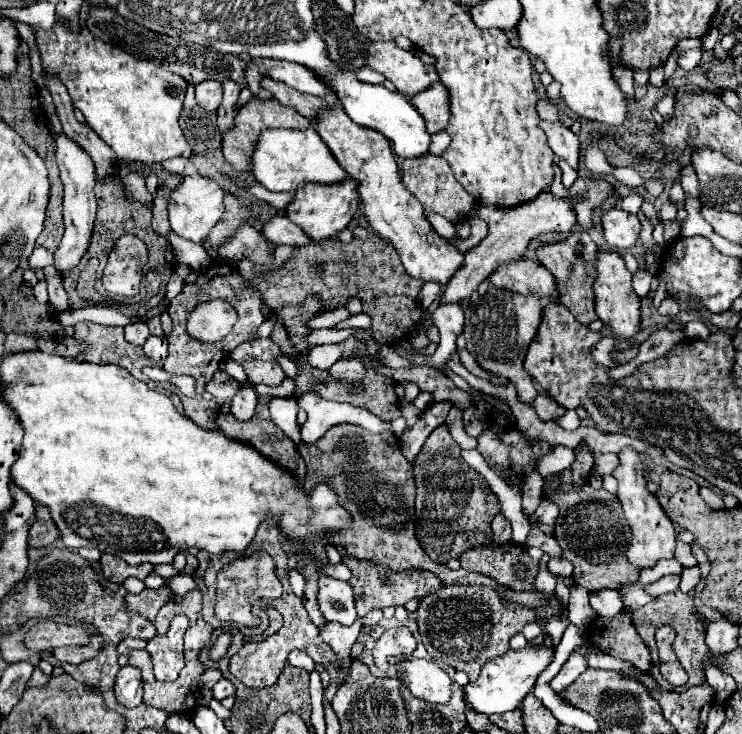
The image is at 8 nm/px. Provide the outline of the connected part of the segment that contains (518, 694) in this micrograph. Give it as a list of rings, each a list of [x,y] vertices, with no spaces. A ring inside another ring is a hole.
[[[543,646],[543,648],[525,648],[521,652],[513,652],[507,650],[503,656],[497,656],[493,660],[489,660],[483,668],[481,674],[475,682],[469,682],[463,686],[463,698],[465,704],[479,712],[479,714],[503,714],[509,710],[519,708],[521,700],[531,692],[537,676],[549,666],[549,662],[553,660],[553,648],[551,646]]]

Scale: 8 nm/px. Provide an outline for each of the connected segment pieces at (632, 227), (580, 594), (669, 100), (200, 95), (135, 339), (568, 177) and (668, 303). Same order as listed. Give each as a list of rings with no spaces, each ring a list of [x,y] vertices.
[[[611,208],[603,214],[601,222],[603,222],[605,240],[607,240],[609,248],[613,248],[617,252],[631,248],[639,238],[641,222],[639,222],[637,214],[625,212],[621,208]]]
[[[571,586],[571,600],[569,600],[569,620],[571,622],[591,622],[595,620],[595,610],[589,606],[589,592],[579,586]]]
[[[668,93],[662,100],[657,103],[656,109],[664,119],[670,119],[673,116],[674,103],[674,93]]]
[[[203,80],[195,88],[197,88],[197,102],[207,112],[217,112],[221,100],[221,84],[217,80]]]
[[[135,322],[135,324],[125,326],[125,338],[127,338],[127,342],[131,342],[131,344],[141,346],[141,344],[147,340],[147,336],[149,336],[149,328],[147,328],[147,324],[143,324],[143,322]]]
[[[560,160],[558,165],[562,169],[562,184],[565,188],[569,189],[578,178],[578,173],[572,169],[564,160]]]
[[[665,298],[661,304],[659,304],[659,314],[661,316],[667,316],[667,318],[677,318],[677,314],[679,314],[679,304],[677,304],[677,300],[673,300],[673,298]]]

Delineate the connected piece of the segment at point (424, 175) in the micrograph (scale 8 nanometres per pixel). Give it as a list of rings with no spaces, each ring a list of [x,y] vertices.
[[[427,154],[427,156],[403,160],[403,184],[423,204],[425,216],[435,212],[447,220],[461,222],[463,216],[467,216],[473,208],[473,196],[455,180],[449,164],[443,158]]]

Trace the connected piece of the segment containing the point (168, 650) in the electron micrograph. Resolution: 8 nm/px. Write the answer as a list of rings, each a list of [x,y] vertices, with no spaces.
[[[175,616],[169,626],[167,636],[155,636],[147,642],[147,652],[153,662],[153,674],[157,680],[169,682],[177,680],[181,668],[185,666],[183,660],[183,634],[189,622],[185,616]]]

